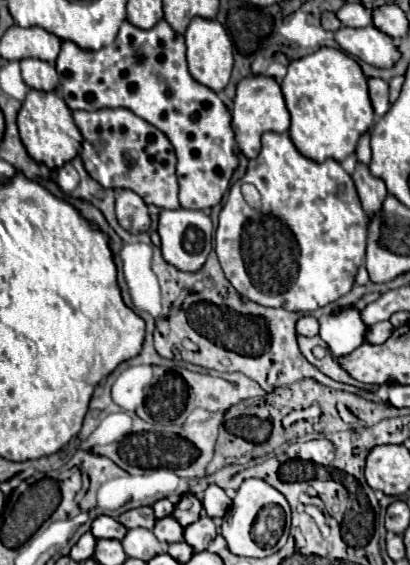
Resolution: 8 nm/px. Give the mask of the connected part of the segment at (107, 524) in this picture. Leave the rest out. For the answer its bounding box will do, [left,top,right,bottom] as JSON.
[92,515,128,541]

